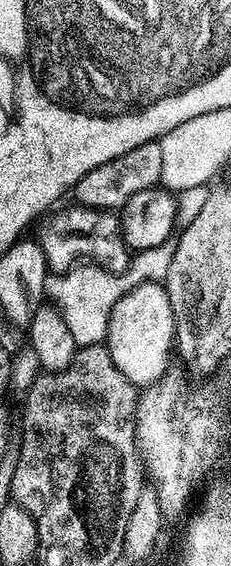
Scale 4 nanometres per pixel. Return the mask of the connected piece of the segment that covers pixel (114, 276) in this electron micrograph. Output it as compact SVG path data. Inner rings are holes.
M168 241L153 249L134 252L124 271L108 271L106 267L94 265L76 265L70 271L48 274L43 286L46 298L58 307L61 317L65 317L65 325L69 325L69 334L73 336L76 348L103 343L107 337L113 305L117 305L119 298L138 283L166 280L169 261L173 261L174 252L174 242Z

